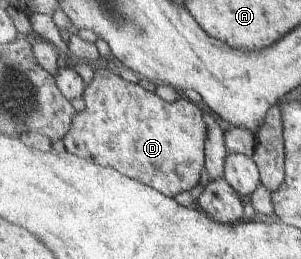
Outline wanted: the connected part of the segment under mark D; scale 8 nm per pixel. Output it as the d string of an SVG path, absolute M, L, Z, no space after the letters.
M105 68L94 71L91 82L86 85L83 98L85 108L77 113L72 127L62 140L65 150L98 165L113 167L125 176L152 186L170 197L193 190L199 184L201 172L206 168L208 140L208 124L202 104L193 104L182 95L176 101L167 102L157 92L145 90L137 82L127 82L119 74Z

